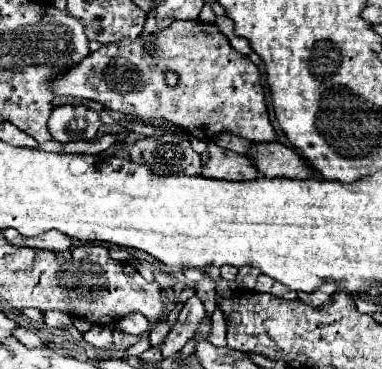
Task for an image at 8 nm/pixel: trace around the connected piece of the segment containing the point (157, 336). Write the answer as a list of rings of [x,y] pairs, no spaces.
[[[163,321],[163,323],[157,323],[153,329],[151,329],[151,333],[149,333],[149,343],[151,343],[151,347],[159,347],[161,345],[161,341],[165,339],[169,335],[169,325]]]

